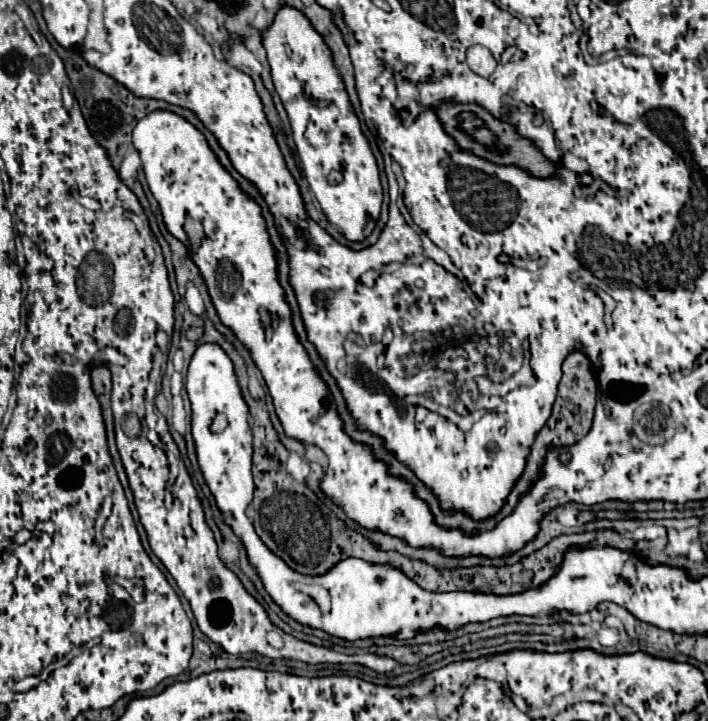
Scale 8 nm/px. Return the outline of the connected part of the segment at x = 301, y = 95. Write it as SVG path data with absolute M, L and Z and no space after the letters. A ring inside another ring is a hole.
M283 4L277 10L271 26L261 32L261 42L269 58L275 90L293 128L293 140L303 162L305 178L315 198L327 220L337 224L347 240L363 240L371 234L379 218L383 188L377 160L349 102L345 82L333 64L329 46L309 18L289 4ZM331 170L341 170L343 182L331 184Z

